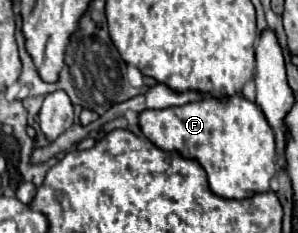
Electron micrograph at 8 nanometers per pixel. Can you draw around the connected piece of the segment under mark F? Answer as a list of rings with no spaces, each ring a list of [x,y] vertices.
[[[204,97],[194,103],[170,109],[144,109],[138,115],[140,129],[162,151],[178,151],[184,157],[196,159],[208,173],[210,189],[224,199],[248,199],[270,189],[270,179],[276,175],[274,167],[274,133],[260,111],[260,107],[244,97]]]

